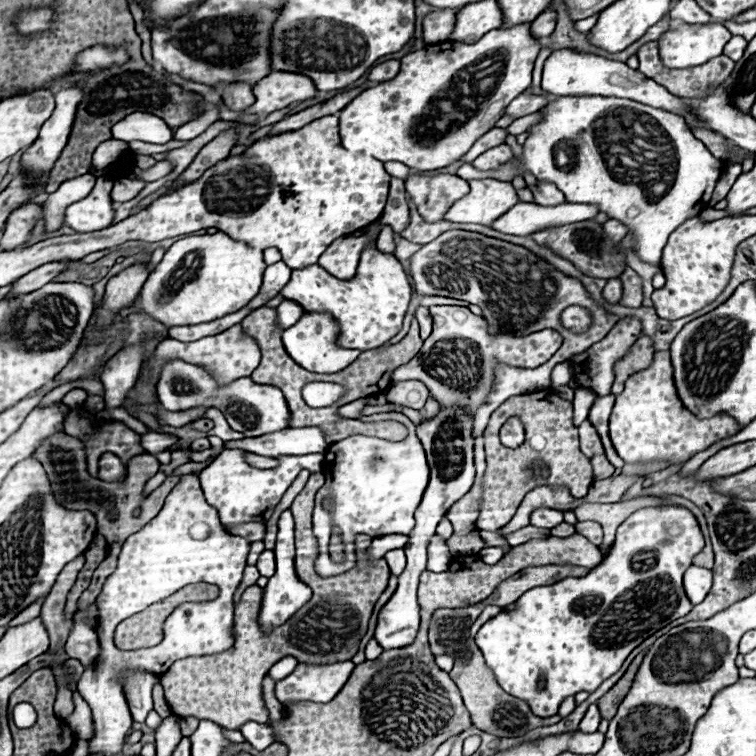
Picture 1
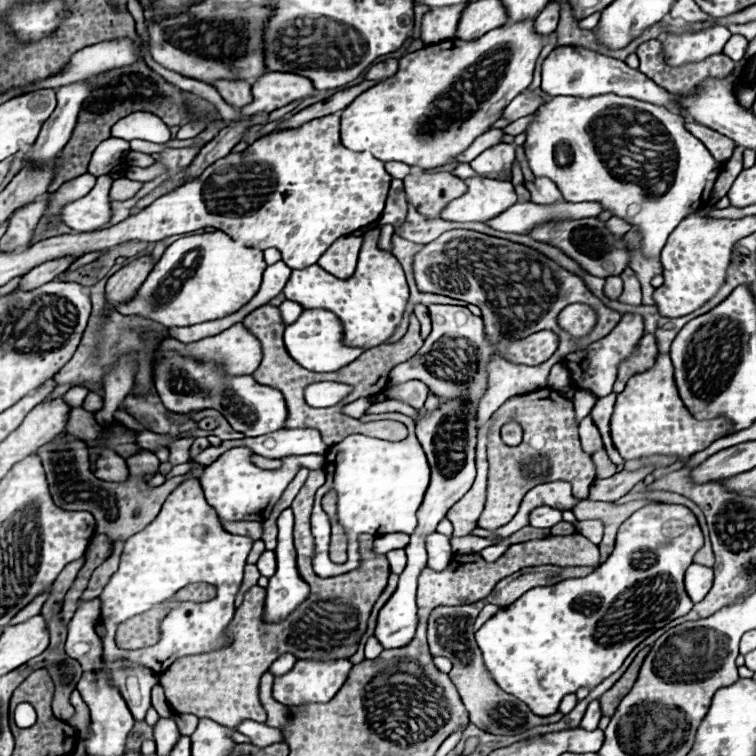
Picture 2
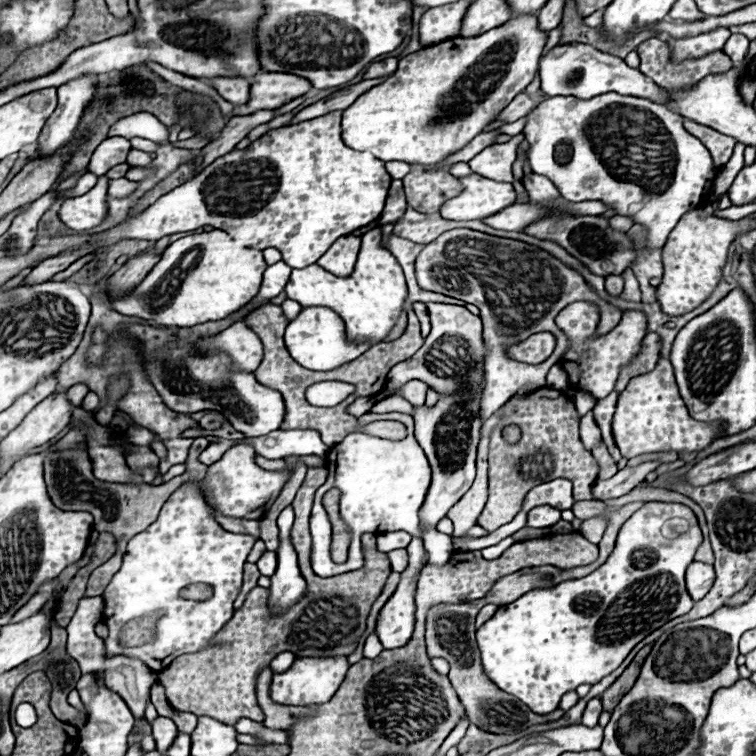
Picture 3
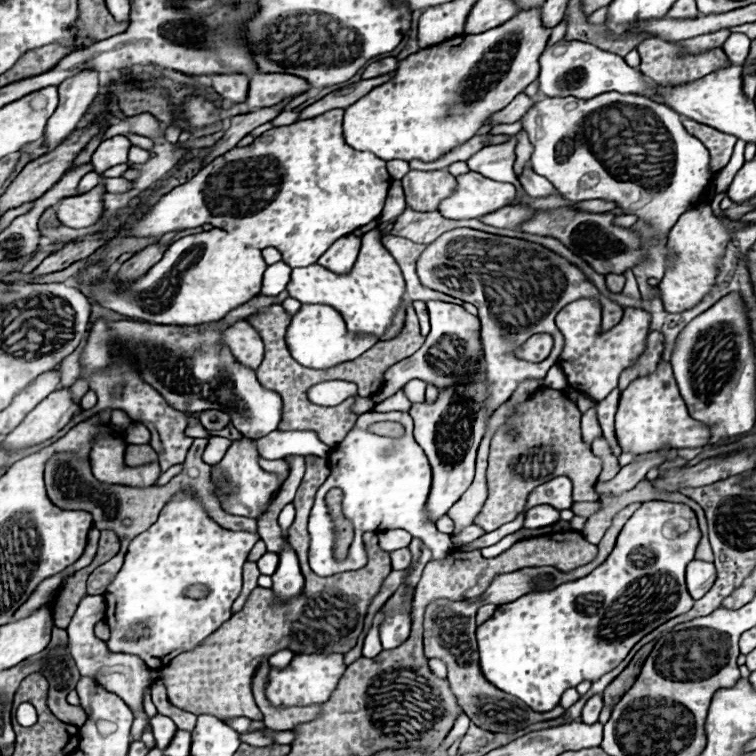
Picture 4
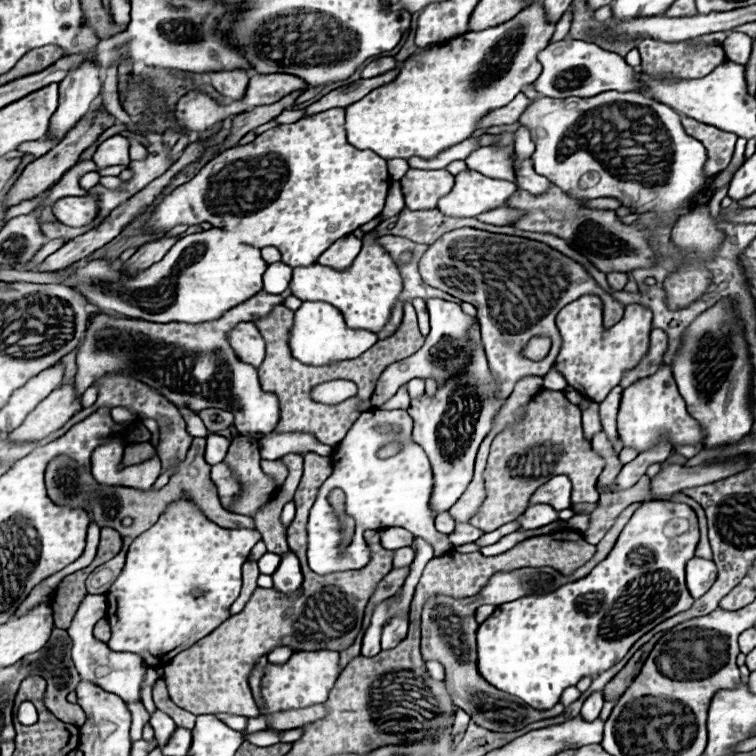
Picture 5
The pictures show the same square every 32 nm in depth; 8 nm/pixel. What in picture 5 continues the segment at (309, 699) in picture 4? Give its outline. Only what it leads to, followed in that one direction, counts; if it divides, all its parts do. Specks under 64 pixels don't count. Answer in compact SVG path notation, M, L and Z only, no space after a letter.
M316 650L316 652L294 652L284 664L272 664L268 662L262 676L262 700L264 708L260 710L260 716L248 718L246 734L256 734L262 730L268 730L268 714L280 712L280 710L294 710L304 706L322 704L328 698L328 692L334 688L334 682L340 674L338 668L338 652L330 650Z

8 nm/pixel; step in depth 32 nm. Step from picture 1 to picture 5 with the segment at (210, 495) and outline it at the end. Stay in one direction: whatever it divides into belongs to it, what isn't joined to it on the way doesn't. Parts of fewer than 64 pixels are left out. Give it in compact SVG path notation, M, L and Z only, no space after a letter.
M238 436L242 440L232 440L224 462L232 468L236 478L242 482L242 494L230 506L230 512L254 516L256 510L276 494L276 484L260 468L258 444L250 438Z

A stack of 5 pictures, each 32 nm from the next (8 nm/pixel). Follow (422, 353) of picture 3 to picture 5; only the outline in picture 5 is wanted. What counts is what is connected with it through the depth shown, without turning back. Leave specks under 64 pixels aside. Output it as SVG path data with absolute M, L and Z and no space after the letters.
M428 298L426 306L430 312L430 334L426 336L424 346L416 354L412 354L410 358L400 360L400 364L398 362L390 364L380 374L380 378L376 380L376 388L372 392L372 398L370 398L372 406L382 406L386 400L390 400L396 394L400 384L406 384L412 378L426 380L432 376L436 382L444 382L450 376L456 376L456 372L460 372L460 368L466 364L468 354L470 354L468 350L472 348L470 340L466 338L466 328L470 328L470 324L474 320L468 320L468 316L462 312L462 308L456 302L448 302L442 298Z

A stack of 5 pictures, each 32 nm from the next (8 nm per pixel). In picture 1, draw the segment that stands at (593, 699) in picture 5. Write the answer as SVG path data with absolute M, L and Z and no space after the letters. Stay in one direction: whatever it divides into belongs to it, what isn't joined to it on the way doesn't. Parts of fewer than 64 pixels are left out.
M590 704L586 716L580 722L580 730L584 730L584 732L596 732L600 720L602 720L602 716L600 716L600 710L598 710L598 704Z

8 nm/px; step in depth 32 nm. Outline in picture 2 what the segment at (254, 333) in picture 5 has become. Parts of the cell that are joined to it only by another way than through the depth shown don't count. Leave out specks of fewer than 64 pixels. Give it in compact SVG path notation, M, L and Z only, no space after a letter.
M242 322L230 326L228 330L216 334L216 336L210 336L210 338L202 338L198 342L190 342L190 344L182 344L178 340L166 340L162 344L162 350L178 350L182 356L188 356L188 358L194 358L194 360L216 360L222 364L224 372L226 374L232 374L232 376L238 376L238 374L252 374L260 360L262 360L262 346L260 346L260 340L256 340L256 336L252 332L248 332L244 328Z

